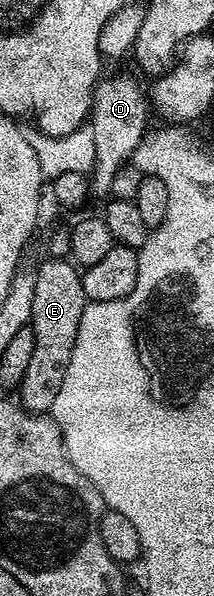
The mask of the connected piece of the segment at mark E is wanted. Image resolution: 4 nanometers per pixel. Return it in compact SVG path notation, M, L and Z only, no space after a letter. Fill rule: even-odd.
M47 257L45 261L38 266L36 292L32 296L30 327L34 329L36 348L32 348L32 360L28 363L28 372L24 372L24 380L16 387L16 394L22 397L22 409L32 414L53 411L56 392L60 392L68 360L72 360L80 318L84 316L84 308L88 305L79 267L66 258Z

